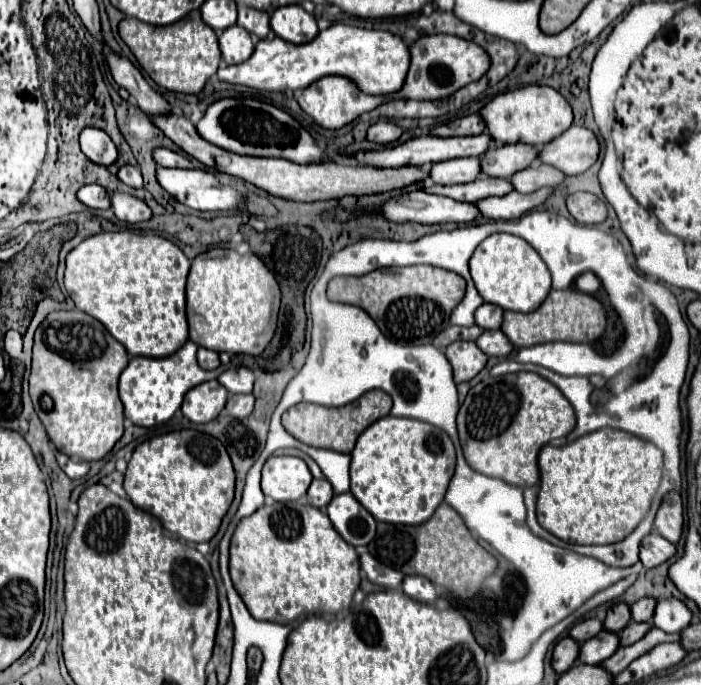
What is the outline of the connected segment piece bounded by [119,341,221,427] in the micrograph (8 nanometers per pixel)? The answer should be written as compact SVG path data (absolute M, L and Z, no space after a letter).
M187 341L177 353L163 359L133 357L119 377L119 397L125 405L125 417L139 427L153 427L157 423L165 423L181 407L183 397L189 389L193 389L199 383L217 379L221 375L201 369L197 365L195 353L197 345L193 341Z

